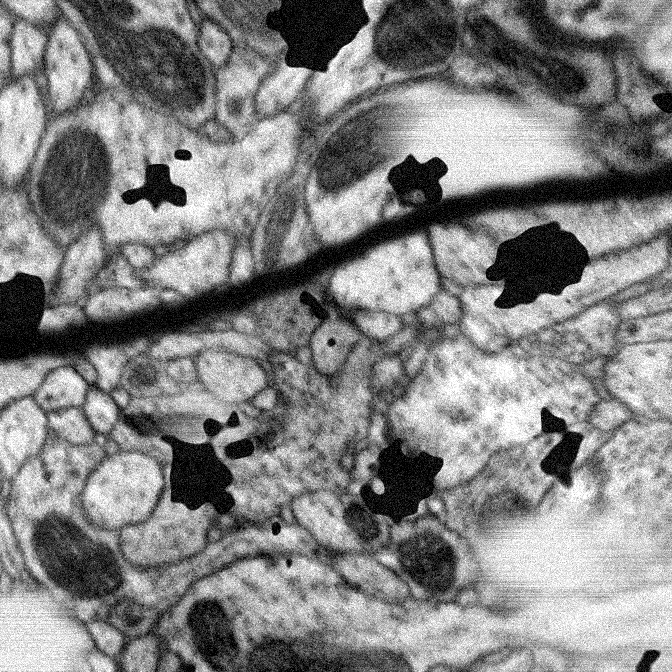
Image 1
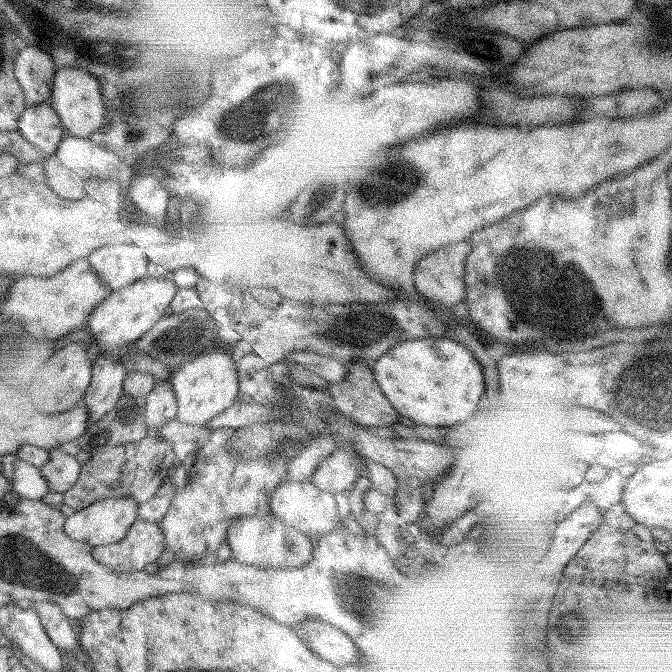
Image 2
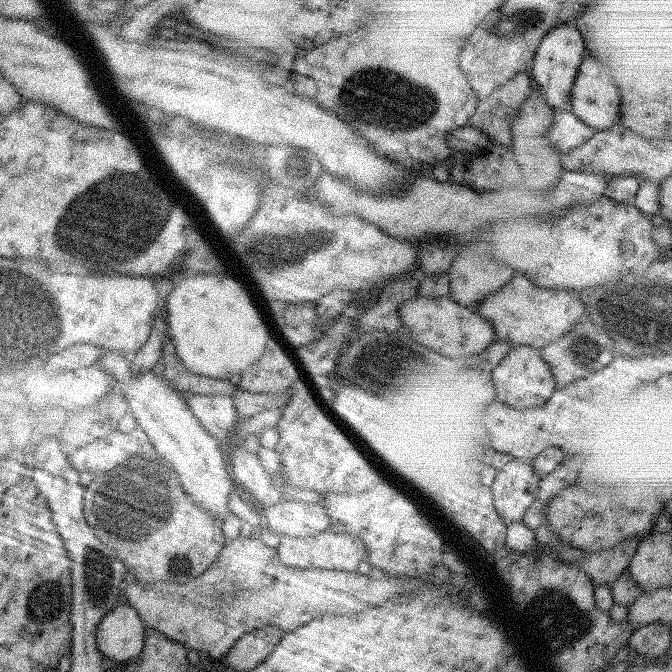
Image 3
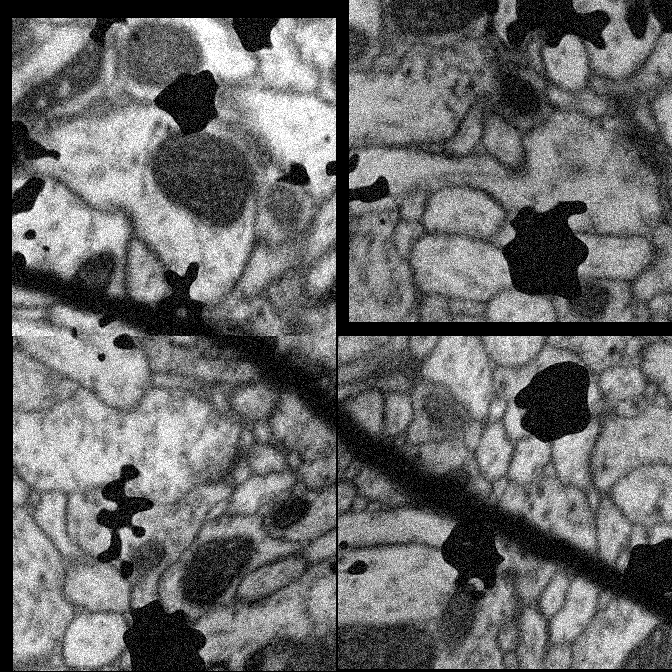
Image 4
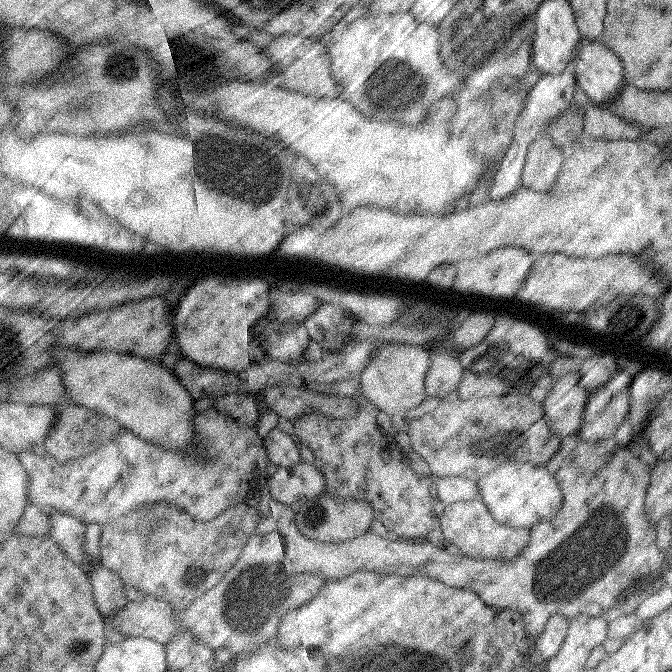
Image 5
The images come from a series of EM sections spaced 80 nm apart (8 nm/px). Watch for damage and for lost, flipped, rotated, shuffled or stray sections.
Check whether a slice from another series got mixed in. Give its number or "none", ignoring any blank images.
none

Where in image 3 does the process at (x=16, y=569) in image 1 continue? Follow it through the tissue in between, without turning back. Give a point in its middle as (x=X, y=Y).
(x=605, y=566)

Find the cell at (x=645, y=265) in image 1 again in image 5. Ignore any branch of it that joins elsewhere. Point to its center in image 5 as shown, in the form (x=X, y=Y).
(x=150, y=399)

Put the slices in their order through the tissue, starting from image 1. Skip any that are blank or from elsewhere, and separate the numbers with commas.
1, 4, 5, 2, 3

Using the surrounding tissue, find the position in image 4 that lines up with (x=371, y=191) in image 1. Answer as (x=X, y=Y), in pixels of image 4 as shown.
(x=193, y=245)

